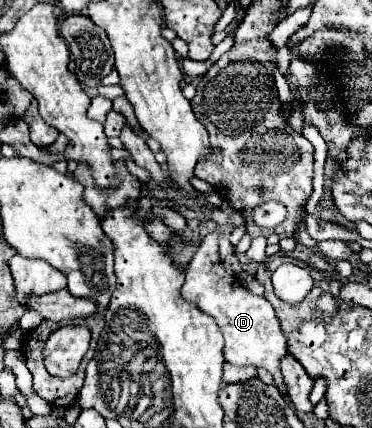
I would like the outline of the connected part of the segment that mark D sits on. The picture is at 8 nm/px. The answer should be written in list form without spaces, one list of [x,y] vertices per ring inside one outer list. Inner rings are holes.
[[[211,232],[203,238],[201,246],[193,254],[193,260],[187,266],[187,280],[183,284],[183,298],[197,304],[203,312],[211,314],[225,336],[225,360],[235,366],[259,366],[265,368],[275,378],[275,386],[289,402],[285,382],[281,378],[279,362],[287,354],[285,336],[279,328],[279,320],[273,312],[273,306],[263,298],[255,296],[241,286],[241,282],[227,274],[219,258],[219,232]]]

